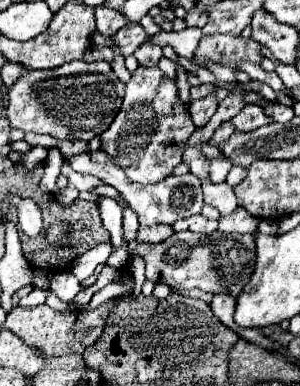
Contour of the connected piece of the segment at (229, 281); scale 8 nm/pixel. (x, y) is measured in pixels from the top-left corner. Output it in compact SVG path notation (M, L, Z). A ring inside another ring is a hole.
M176 232L160 244L142 244L130 242L130 254L142 256L146 262L146 280L154 284L168 284L174 292L200 288L210 294L230 294L238 298L250 276L254 272L254 234L206 234L198 236L196 232Z

